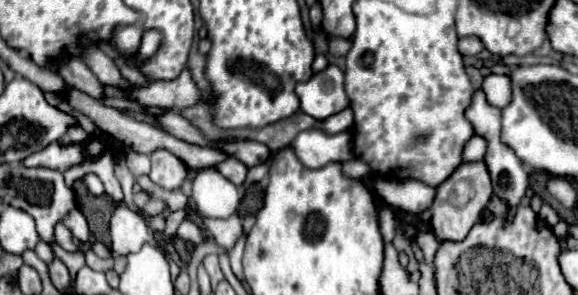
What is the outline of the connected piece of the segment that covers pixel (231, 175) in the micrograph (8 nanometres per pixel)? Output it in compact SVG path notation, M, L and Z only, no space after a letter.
M224 159L224 163L220 163L220 167L214 167L216 171L220 171L228 181L232 181L236 187L244 181L244 177L246 177L246 167L238 161L238 159Z

